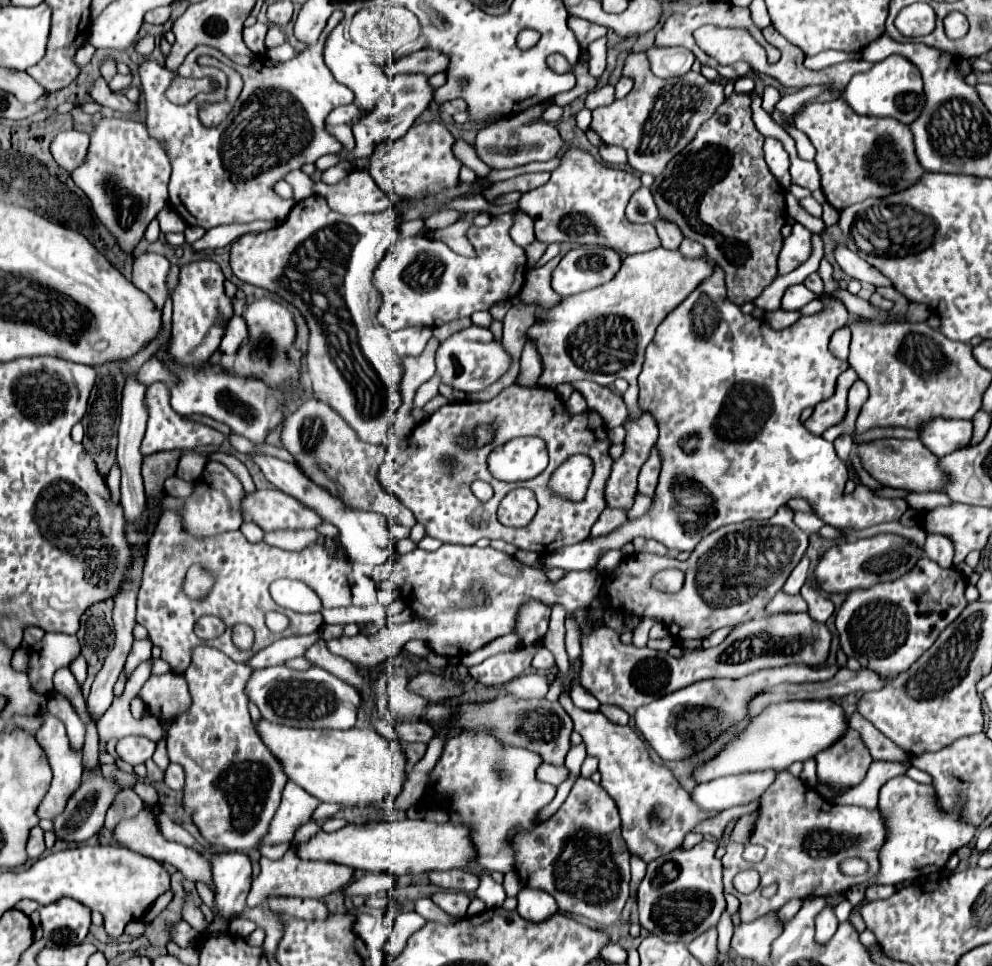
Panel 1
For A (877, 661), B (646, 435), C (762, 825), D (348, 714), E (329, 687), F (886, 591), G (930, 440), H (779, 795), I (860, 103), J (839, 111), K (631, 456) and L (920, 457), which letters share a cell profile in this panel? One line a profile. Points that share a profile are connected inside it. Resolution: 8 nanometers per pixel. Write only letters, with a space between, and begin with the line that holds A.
A F
B K
C H
D E
G
I
J
L

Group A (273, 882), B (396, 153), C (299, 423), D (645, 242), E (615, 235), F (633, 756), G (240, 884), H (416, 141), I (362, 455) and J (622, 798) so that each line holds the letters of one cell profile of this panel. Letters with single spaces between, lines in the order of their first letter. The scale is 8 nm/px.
A
B H
C I
D E
F J
G

